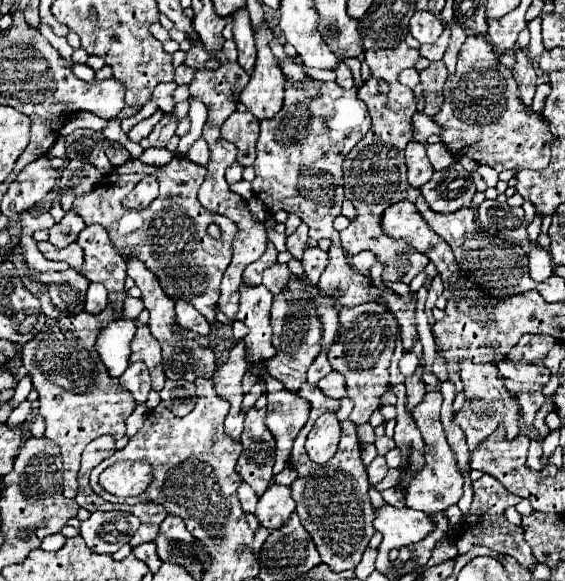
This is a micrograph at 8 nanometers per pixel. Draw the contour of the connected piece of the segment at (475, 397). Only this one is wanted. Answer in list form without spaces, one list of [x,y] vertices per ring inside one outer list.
[[[469,359],[459,363],[459,375],[463,381],[463,393],[465,393],[465,405],[459,413],[455,413],[453,421],[465,431],[467,435],[467,444],[469,455],[475,451],[475,447],[489,437],[499,421],[505,423],[505,431],[507,431],[507,439],[513,439],[515,435],[519,435],[519,423],[517,423],[517,415],[519,415],[519,403],[515,399],[515,395],[509,397],[509,391],[503,385],[503,377],[497,371],[497,365],[489,365],[489,363],[471,363]]]

